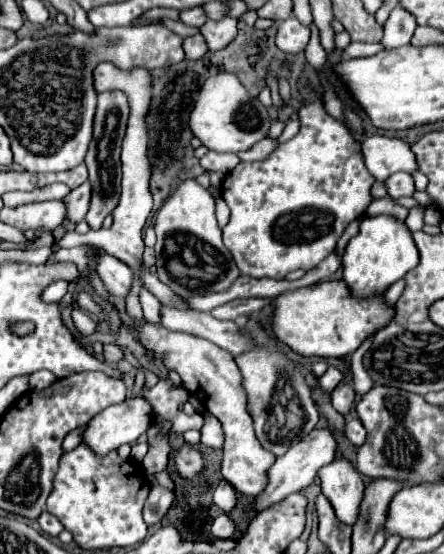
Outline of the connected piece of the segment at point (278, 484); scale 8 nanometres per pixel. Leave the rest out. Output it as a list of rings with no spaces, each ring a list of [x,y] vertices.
[[[325,427],[325,429],[313,429],[297,445],[293,445],[283,457],[277,457],[277,461],[269,469],[269,485],[267,485],[265,493],[261,493],[255,499],[255,509],[263,511],[269,505],[285,499],[287,495],[297,493],[297,491],[305,489],[307,485],[311,485],[315,481],[315,477],[317,477],[317,471],[323,465],[327,465],[329,461],[335,459],[335,449],[337,449],[337,439],[333,437],[333,431],[329,427]]]

